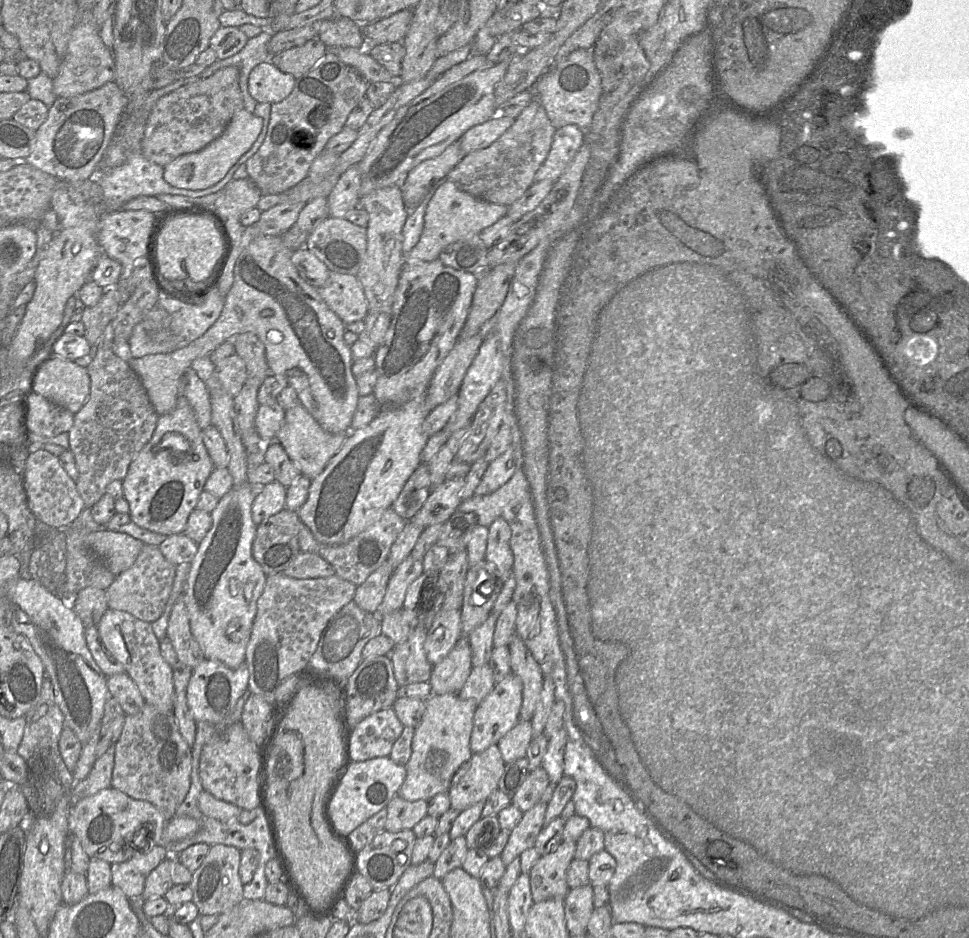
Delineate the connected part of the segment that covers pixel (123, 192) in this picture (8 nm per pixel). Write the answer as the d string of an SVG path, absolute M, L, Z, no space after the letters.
M258 103L255 106L253 114L262 118L263 125L260 134L258 135L256 141L253 143L251 148L242 155L237 162L229 169L227 174L215 185L203 189L203 190L187 190L182 188L176 188L168 184L164 178L164 169L162 166L149 161L142 152L129 152L127 154L125 162L117 167L113 168L99 168L97 173L95 173L94 178L96 182L100 185L103 195L103 208L102 211L117 211L128 202L129 200L139 197L139 196L157 196L160 194L171 194L187 196L191 198L203 197L219 190L222 190L225 185L232 179L233 174L238 169L238 167L245 163L250 157L252 157L257 150L262 145L269 125L270 120L270 103Z

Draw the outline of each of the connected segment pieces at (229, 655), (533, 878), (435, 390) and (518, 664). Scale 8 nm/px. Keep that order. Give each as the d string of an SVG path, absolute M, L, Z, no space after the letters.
M249 481L243 485L233 486L220 498L215 509L210 513L212 526L198 543L198 550L190 563L187 576L184 601L188 613L191 632L199 643L205 658L218 660L229 668L239 667L246 656L254 618L257 613L257 601L264 591L267 575L252 555L252 545L257 525L252 519L252 504L257 495L257 489L263 486L253 486Z
M562 841L553 851L540 856L530 870L530 887L534 903L565 899L570 890L566 874L575 859L575 852L576 842Z
M478 333L467 339L458 339L442 361L426 391L429 410L457 395L464 377L483 344L485 336Z
M514 634L508 645L512 673L523 683L520 720L531 721L543 688L544 675L523 640Z

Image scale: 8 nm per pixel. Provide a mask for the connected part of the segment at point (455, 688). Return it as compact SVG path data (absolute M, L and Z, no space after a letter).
M461 636L449 654L433 666L429 679L432 694L458 694L472 668L471 645L468 637Z

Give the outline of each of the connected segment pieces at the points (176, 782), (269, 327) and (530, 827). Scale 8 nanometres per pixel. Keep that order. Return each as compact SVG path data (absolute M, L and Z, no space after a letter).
M145 704L141 712L127 715L122 733L115 744L112 784L131 798L144 800L153 804L166 821L175 816L177 808L184 801L191 783L191 747L182 737L173 712L162 712Z
M260 234L241 252L234 266L233 284L224 298L222 311L216 322L199 338L171 353L149 354L131 358L128 365L138 375L157 414L170 413L182 394L182 377L192 362L209 355L226 340L240 333L252 332L265 345L266 360L271 373L286 377L297 392L301 404L328 432L349 433L359 391L352 373L354 359L350 347L344 341L345 324L327 306L318 289L304 281L291 261L294 251L287 248L280 236Z
M539 801L524 812L519 824L510 832L508 842L500 855L505 866L525 850L535 846L536 839L544 828L547 806L548 803Z

